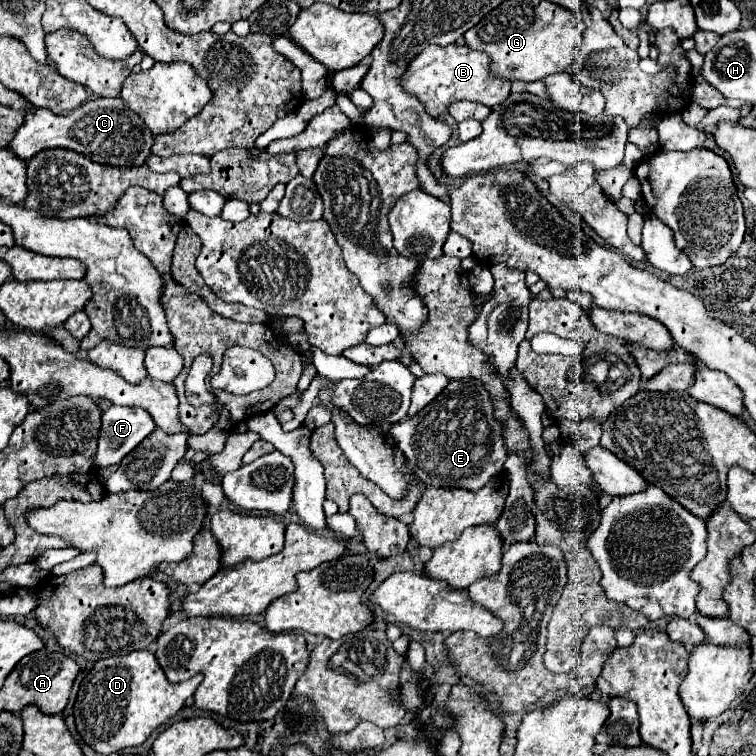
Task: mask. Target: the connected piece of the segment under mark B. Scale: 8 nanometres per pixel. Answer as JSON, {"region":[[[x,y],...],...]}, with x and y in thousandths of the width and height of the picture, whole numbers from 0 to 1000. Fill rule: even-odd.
{"region":[[[570,58],[541,82],[536,101],[530,101],[530,116],[552,127],[562,138],[562,148],[567,148],[573,156],[581,156],[583,151],[591,148],[594,138],[607,132],[634,135],[647,143],[660,140],[671,132],[676,122],[676,108],[655,103],[647,95],[647,74],[642,69],[623,66],[620,61],[607,61],[607,58],[597,61]]]}

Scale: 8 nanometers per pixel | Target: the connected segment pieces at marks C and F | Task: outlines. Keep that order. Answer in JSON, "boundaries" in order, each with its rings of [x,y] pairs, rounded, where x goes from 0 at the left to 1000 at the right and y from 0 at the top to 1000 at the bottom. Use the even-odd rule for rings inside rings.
{"boundaries":[[[[120,130],[107,138],[107,143],[86,153],[70,151],[62,143],[44,143],[33,156],[33,164],[22,169],[17,185],[12,188],[12,198],[28,212],[41,209],[57,196],[94,196],[131,217],[171,222],[187,220],[200,204],[202,177],[197,169],[192,169],[192,161],[179,148],[165,143],[160,130]]],[[[144,537],[134,550],[123,624],[157,614],[189,579],[205,569],[202,553],[187,540]]]]}

